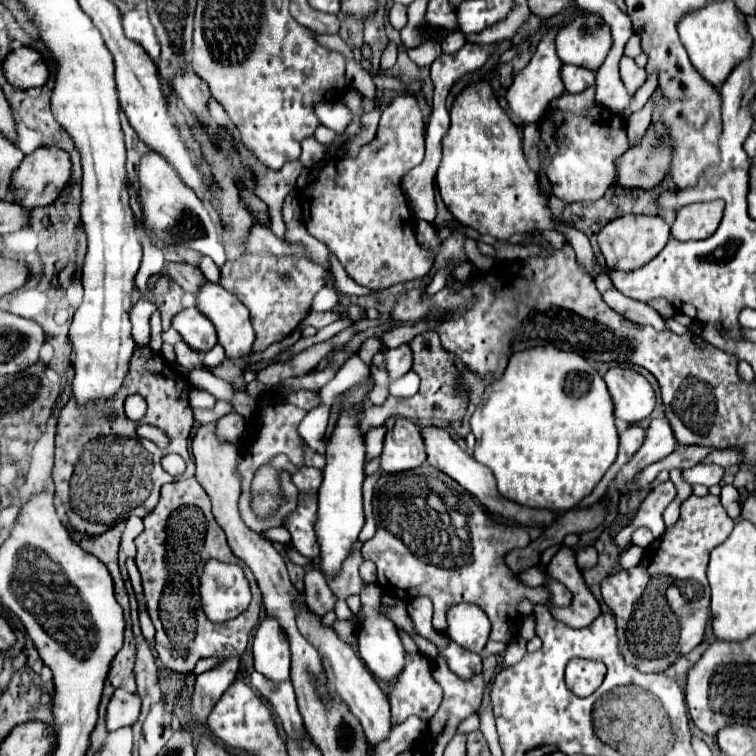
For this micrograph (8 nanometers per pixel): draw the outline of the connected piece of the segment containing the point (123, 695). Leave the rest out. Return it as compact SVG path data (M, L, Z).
M116 689L108 703L106 727L108 727L108 731L116 731L120 727L134 725L138 715L140 715L140 697L134 693Z

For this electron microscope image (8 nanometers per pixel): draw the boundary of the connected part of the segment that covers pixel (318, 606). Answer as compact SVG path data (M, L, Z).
M312 569L306 573L304 579L304 599L308 607L318 615L324 617L328 611L334 611L336 595L330 591L324 575L319 570Z

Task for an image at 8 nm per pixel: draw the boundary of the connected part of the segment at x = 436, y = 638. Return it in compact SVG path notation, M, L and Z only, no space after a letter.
M426 597L408 601L408 615L412 619L414 633L422 635L424 639L432 639L432 643L438 647L438 651L442 651L446 647L446 643L450 643L450 641L446 639L446 635L434 631L434 627L432 627L432 603L428 603L428 601L430 599L426 599Z

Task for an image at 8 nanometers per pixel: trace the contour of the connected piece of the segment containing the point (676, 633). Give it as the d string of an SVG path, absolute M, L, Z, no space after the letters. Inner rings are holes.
M692 495L680 505L678 523L646 547L638 567L620 571L602 581L602 599L612 609L618 625L620 653L630 665L644 673L664 671L674 659L702 643L712 617L710 585L706 579L708 555L732 529L734 521L728 519L718 497ZM686 593L692 593L692 599L686 599Z

